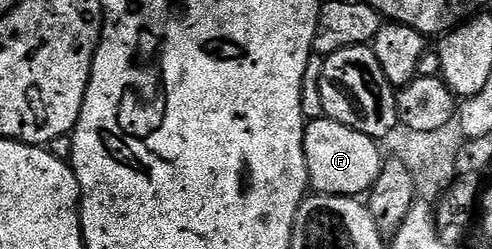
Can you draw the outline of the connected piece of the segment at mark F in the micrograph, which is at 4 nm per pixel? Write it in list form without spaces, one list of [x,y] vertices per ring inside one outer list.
[[[308,121],[304,127],[304,154],[309,186],[326,197],[355,197],[367,194],[374,187],[382,164],[381,146],[377,138],[362,135],[337,121]]]

